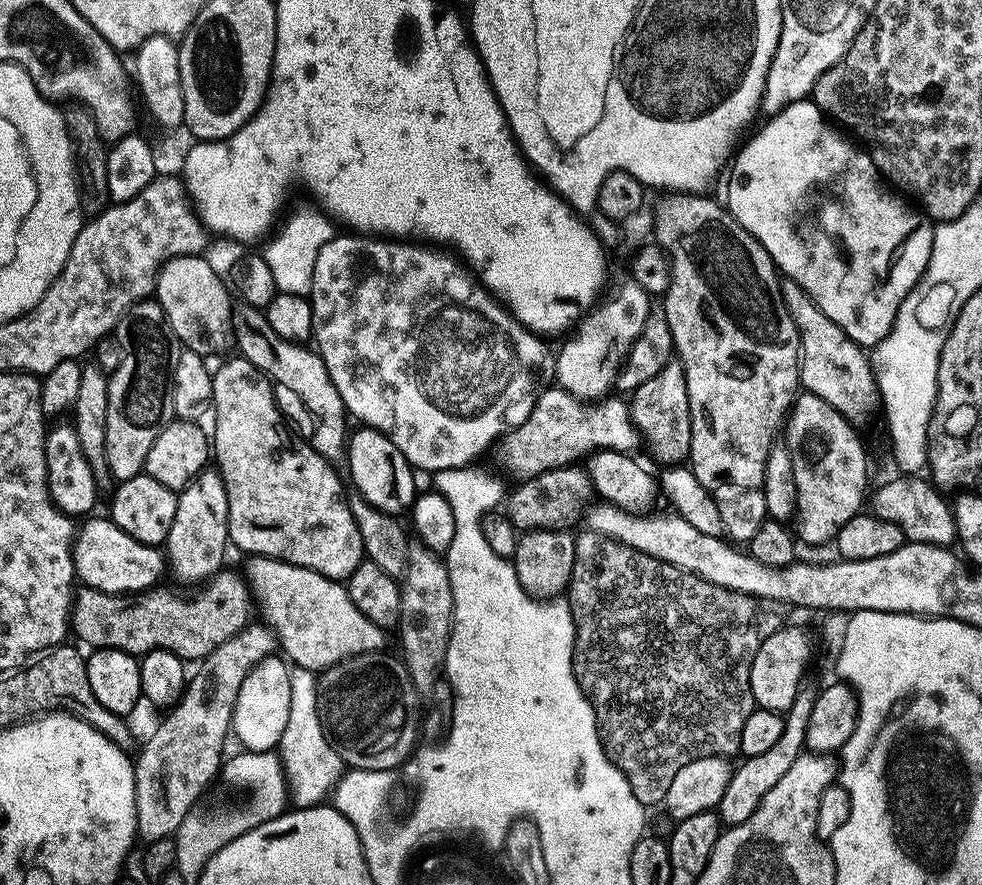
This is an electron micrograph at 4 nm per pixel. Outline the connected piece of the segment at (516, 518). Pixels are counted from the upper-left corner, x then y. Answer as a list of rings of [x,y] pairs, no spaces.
[[[578,466],[551,468],[549,472],[540,472],[537,476],[527,477],[516,489],[509,491],[506,496],[506,515],[509,522],[517,530],[533,528],[567,529],[576,519],[581,519],[588,495],[593,495],[592,481],[588,479],[587,471]]]

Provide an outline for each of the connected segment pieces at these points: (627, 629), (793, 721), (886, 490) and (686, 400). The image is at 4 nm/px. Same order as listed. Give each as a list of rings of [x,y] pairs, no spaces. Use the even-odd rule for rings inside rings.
[[[589,530],[582,532],[576,536],[572,581],[568,583],[566,589],[566,599],[576,627],[572,669],[580,689],[588,695],[588,701],[592,704],[596,725],[600,728],[600,740],[608,751],[608,756],[630,782],[630,790],[634,790],[634,798],[638,798],[638,802],[645,806],[651,806],[651,804],[660,806],[666,798],[666,790],[670,790],[670,782],[674,782],[674,777],[677,776],[678,770],[682,770],[682,766],[690,762],[698,762],[698,758],[711,756],[732,758],[732,755],[735,757],[739,753],[742,726],[756,708],[750,690],[750,666],[754,662],[754,654],[758,654],[758,646],[762,646],[762,642],[766,642],[770,634],[785,627],[786,620],[779,612],[781,609],[778,604],[773,600],[763,600],[750,594],[712,585],[704,581],[702,577],[695,576],[694,573],[684,572],[658,558],[651,557],[650,554],[640,553],[636,549],[631,549],[630,546],[623,545],[620,541],[611,540]]]
[[[800,687],[794,702],[787,712],[783,713],[784,729],[778,737],[778,743],[772,749],[766,750],[766,754],[754,754],[741,759],[740,765],[735,765],[730,782],[726,786],[726,794],[722,794],[718,805],[718,815],[725,825],[746,822],[746,818],[750,818],[750,814],[754,814],[758,806],[762,806],[762,798],[770,794],[770,789],[785,776],[786,770],[790,770],[790,766],[794,766],[794,762],[805,751],[806,722],[810,722],[810,710],[814,710],[817,694],[815,687],[808,687]]]
[[[896,474],[889,484],[884,484],[870,496],[871,511],[886,522],[894,522],[902,530],[905,541],[952,546],[956,539],[956,516],[952,504],[944,501],[935,484],[916,474]]]
[[[679,359],[669,360],[666,367],[650,382],[642,382],[636,391],[631,393],[630,407],[632,421],[636,423],[646,444],[654,455],[661,460],[661,465],[679,465],[688,460],[690,438],[692,437],[692,419],[690,418],[690,398],[686,394],[686,374]]]

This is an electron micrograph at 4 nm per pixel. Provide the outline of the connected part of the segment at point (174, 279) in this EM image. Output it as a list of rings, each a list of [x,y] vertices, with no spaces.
[[[203,255],[175,256],[174,258],[170,258],[169,260],[164,261],[164,263],[160,266],[160,271],[156,273],[156,287],[154,289],[154,299],[157,304],[160,304],[162,306],[162,310],[164,311],[164,317],[168,319],[168,325],[172,327],[172,333],[175,334],[177,341],[179,341],[179,343],[183,345],[183,347],[187,349],[187,351],[197,352],[200,356],[208,358],[211,357],[211,352],[218,351],[219,348],[227,342],[227,340],[229,343],[230,333],[232,330],[232,301],[230,302],[228,298],[228,292],[230,296],[230,288],[229,285],[226,283],[225,277],[223,280],[223,278],[220,277],[218,273],[216,273],[215,266],[212,265],[210,261],[204,259],[205,257]]]

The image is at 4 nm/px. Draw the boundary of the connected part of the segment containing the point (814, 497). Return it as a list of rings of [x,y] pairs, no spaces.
[[[801,391],[795,397],[787,422],[788,437],[786,443],[788,452],[794,462],[794,486],[796,487],[796,508],[794,511],[795,535],[799,543],[824,544],[835,541],[836,535],[865,507],[868,488],[868,456],[860,436],[855,432],[853,421],[846,419],[834,406],[830,406],[823,398],[813,392]]]

